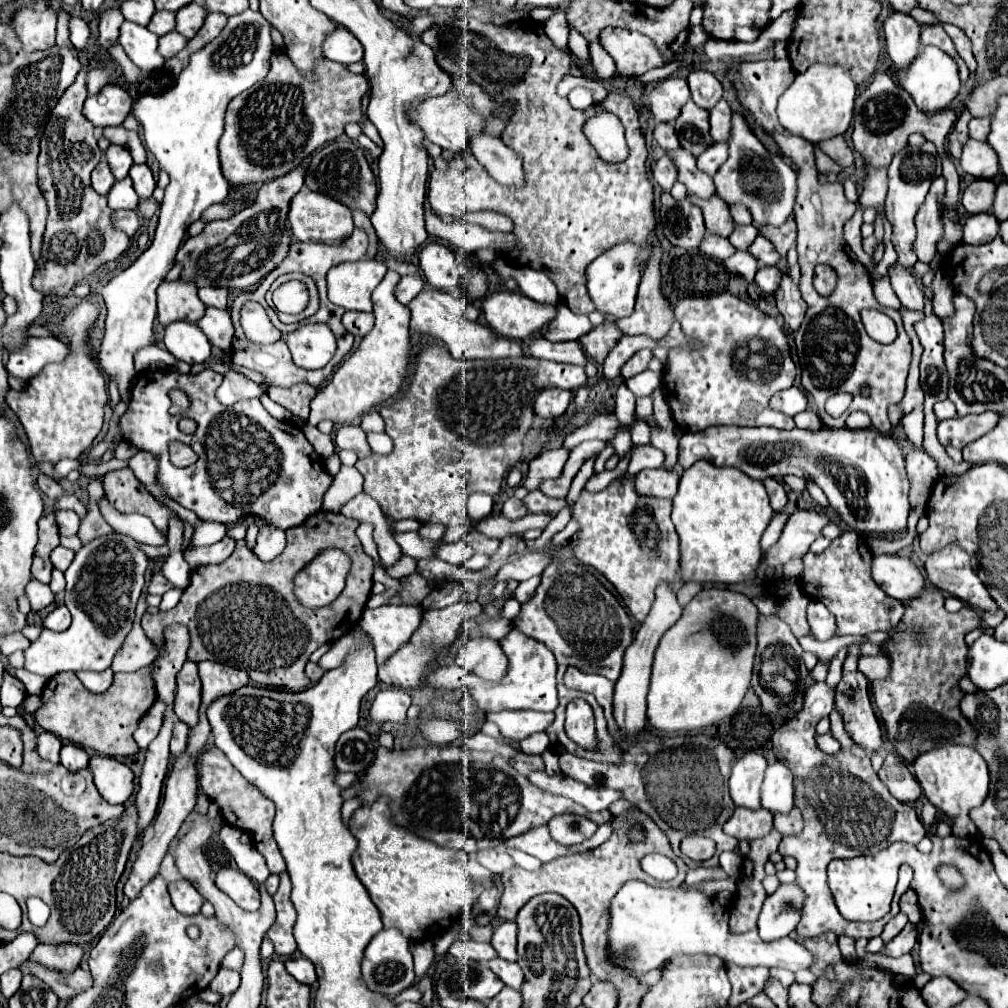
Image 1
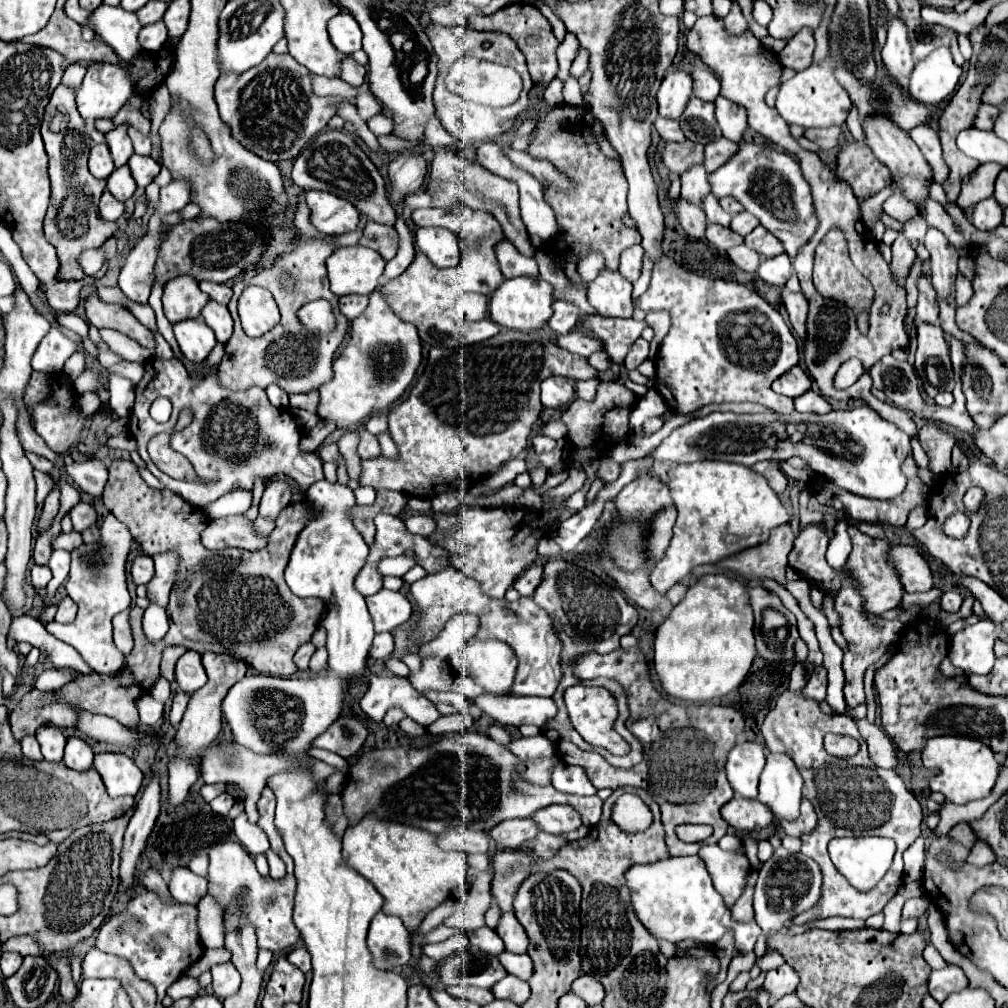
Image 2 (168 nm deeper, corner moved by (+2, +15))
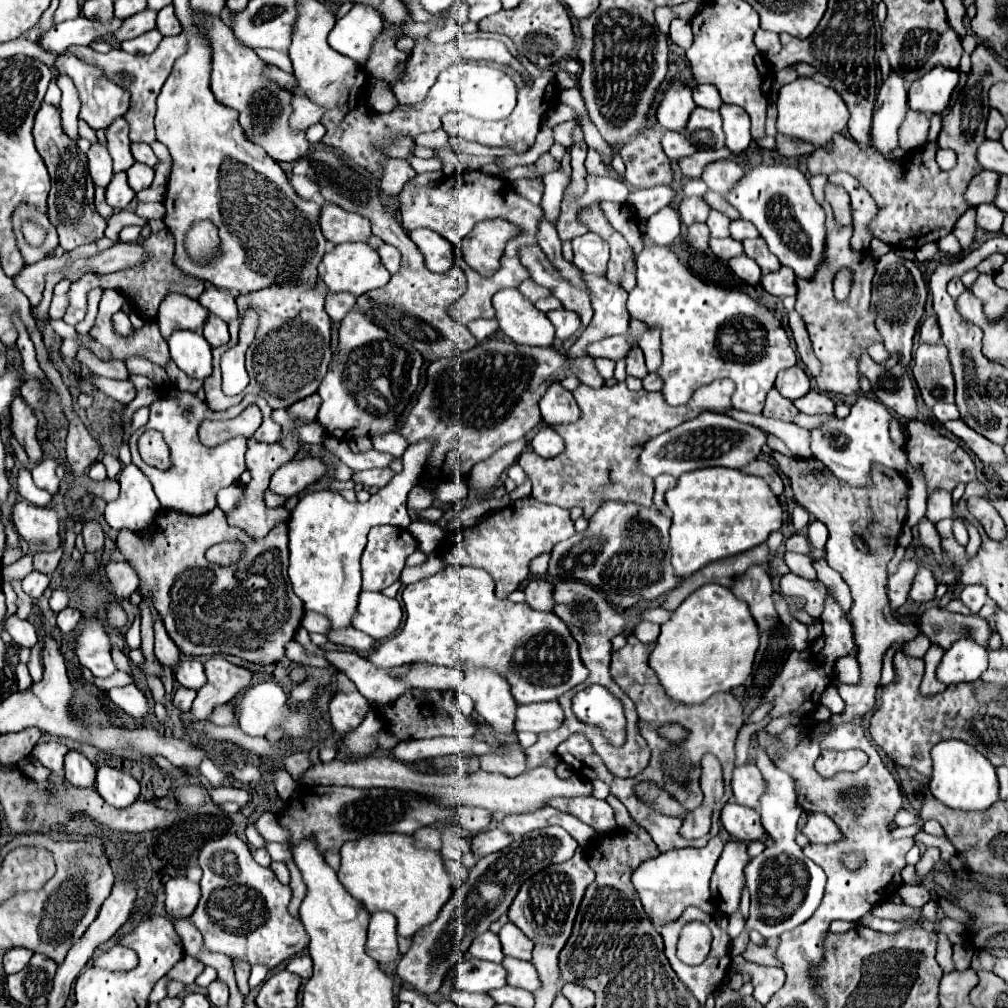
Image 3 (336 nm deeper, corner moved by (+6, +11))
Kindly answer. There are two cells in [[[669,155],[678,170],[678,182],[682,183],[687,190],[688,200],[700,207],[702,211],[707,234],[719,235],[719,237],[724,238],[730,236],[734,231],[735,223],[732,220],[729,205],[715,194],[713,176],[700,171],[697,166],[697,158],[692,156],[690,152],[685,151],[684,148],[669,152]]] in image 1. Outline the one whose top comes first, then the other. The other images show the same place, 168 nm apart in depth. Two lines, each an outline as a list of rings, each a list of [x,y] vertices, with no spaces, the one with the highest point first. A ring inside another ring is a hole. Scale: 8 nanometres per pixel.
[[[684,148],[669,152],[669,155],[678,170],[678,182],[685,186],[688,197],[705,200],[715,194],[713,176],[700,171],[695,156],[685,151]]]
[[[713,194],[709,199],[698,199],[698,197],[688,197],[691,203],[700,207],[707,234],[719,235],[727,238],[734,231],[735,223],[729,210],[729,205],[720,197]]]

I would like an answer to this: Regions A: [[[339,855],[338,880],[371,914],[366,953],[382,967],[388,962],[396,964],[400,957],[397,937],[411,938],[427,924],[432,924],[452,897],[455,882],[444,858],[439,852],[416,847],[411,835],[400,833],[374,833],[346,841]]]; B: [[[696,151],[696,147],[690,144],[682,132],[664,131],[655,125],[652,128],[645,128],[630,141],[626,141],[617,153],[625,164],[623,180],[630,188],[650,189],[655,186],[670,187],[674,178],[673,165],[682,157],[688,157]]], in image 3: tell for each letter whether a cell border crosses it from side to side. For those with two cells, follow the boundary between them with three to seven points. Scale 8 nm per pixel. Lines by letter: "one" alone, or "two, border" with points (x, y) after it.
A: two, border (371, 915), (378, 910), (388, 911), (395, 919), (397, 936)
B: two, border (665, 131), (660, 141), (661, 148), (673, 164)

